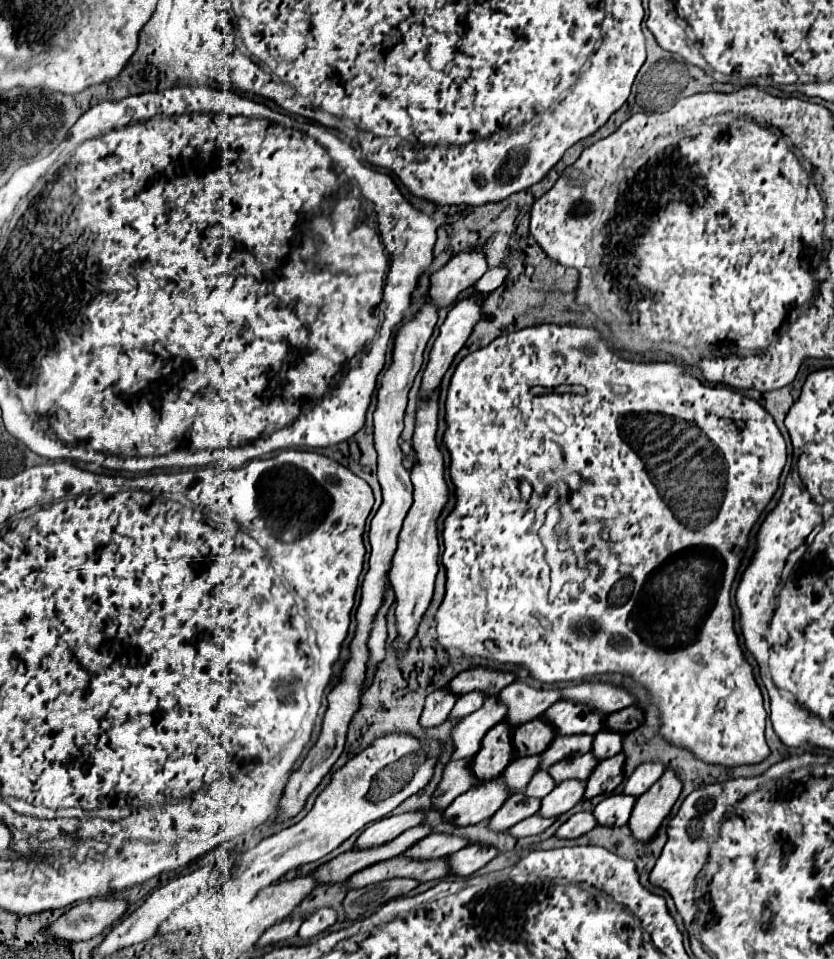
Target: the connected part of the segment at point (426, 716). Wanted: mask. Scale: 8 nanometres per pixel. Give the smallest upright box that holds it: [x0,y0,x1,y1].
[421,686,459,728]

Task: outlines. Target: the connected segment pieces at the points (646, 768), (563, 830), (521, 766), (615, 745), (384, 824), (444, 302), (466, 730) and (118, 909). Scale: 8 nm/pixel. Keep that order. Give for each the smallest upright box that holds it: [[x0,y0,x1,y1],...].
[[625,762,665,796],[557,812,597,838],[501,756,541,794],[593,730,623,760],[355,810,423,850],[429,248,487,308],[451,694,507,760],[47,900,129,940]]

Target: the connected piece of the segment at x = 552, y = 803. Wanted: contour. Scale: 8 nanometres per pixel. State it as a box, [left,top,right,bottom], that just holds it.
[539,780,585,816]

